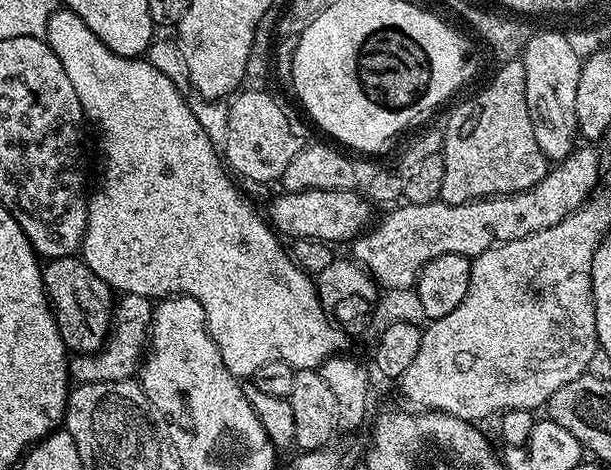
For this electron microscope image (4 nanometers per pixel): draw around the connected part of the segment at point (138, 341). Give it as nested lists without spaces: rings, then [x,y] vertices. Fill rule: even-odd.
[[[122,295],[114,304],[114,322],[110,324],[106,344],[92,355],[75,354],[69,360],[71,380],[75,384],[133,380],[139,374],[148,351],[154,309],[155,304],[145,299],[143,295]]]

